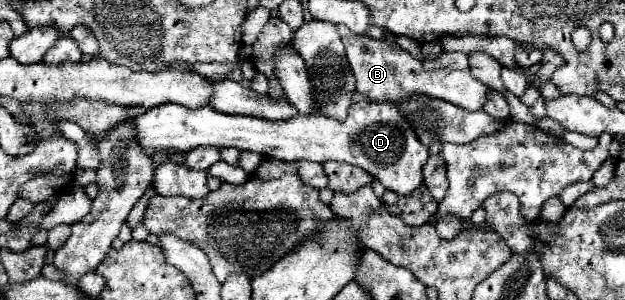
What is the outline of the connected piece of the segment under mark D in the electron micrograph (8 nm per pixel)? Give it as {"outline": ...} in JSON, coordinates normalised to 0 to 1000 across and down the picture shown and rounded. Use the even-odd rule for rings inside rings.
{"outline":[[[266,343],[246,363],[237,363],[230,383],[214,397],[214,463],[221,463],[224,490],[234,490],[240,517],[250,503],[266,503],[266,510],[298,510],[310,490],[320,483],[342,483],[342,490],[378,490],[384,503],[406,503],[435,530],[451,530],[451,537],[506,537],[506,543],[522,543],[522,537],[550,537],[570,557],[579,557],[589,570],[598,597],[605,597],[618,630],[637,643],[637,650],[656,650],[666,637],[678,597],[675,597],[675,557],[685,530],[685,497],[669,470],[662,450],[656,410],[630,343],[563,343],[558,360],[554,403],[538,403],[518,383],[474,383],[470,397],[461,403],[426,403],[426,397],[406,397],[406,390],[390,390],[390,383],[362,383],[352,370],[342,370],[339,357],[323,357],[323,363],[298,363],[282,343]]]}

